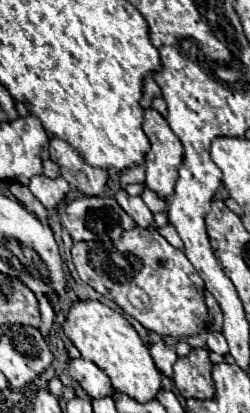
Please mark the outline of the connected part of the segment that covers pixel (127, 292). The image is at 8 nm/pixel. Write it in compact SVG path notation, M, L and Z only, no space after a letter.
M133 228L117 244L77 242L71 250L79 278L113 300L125 314L159 336L197 336L207 324L205 284L183 250L173 248L161 234Z

